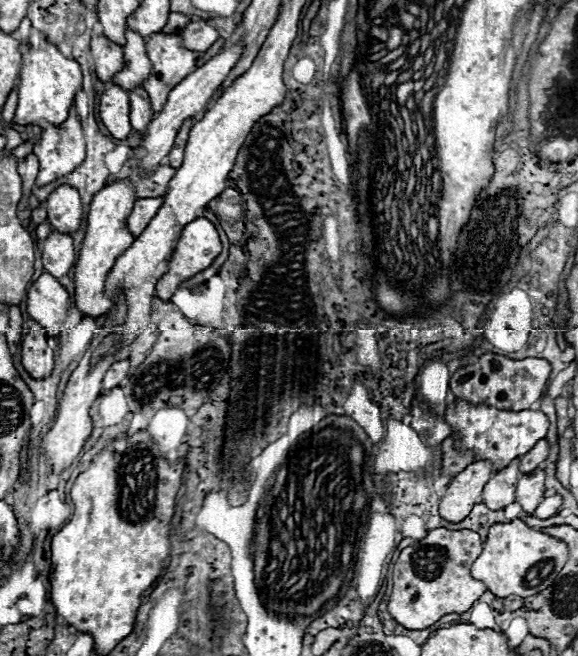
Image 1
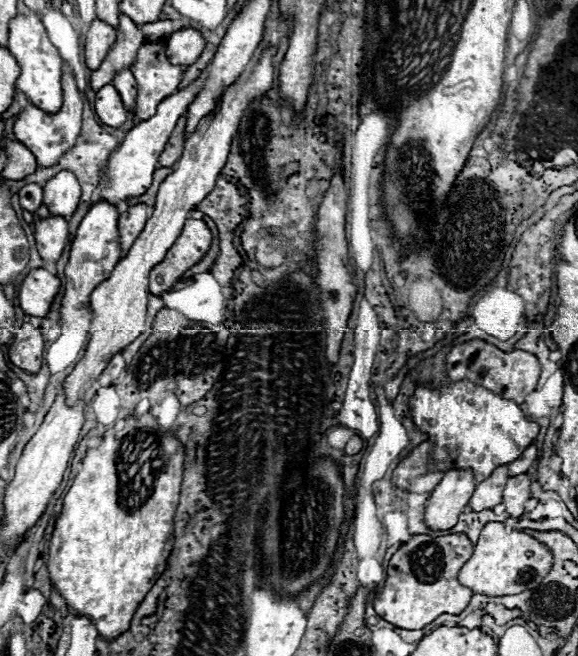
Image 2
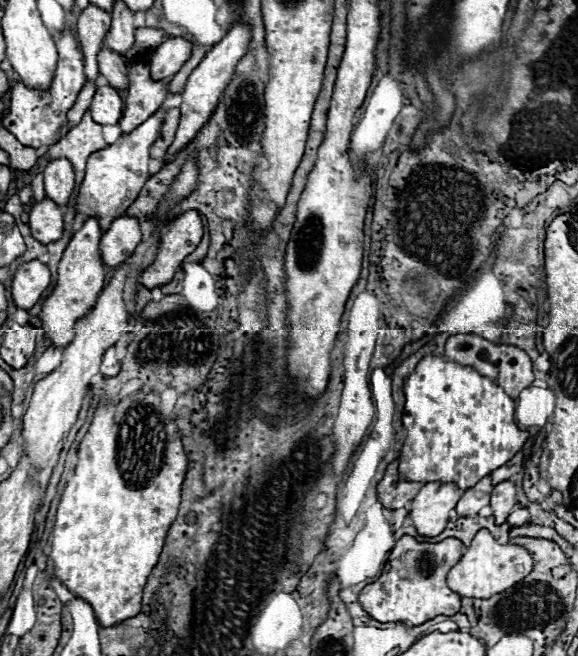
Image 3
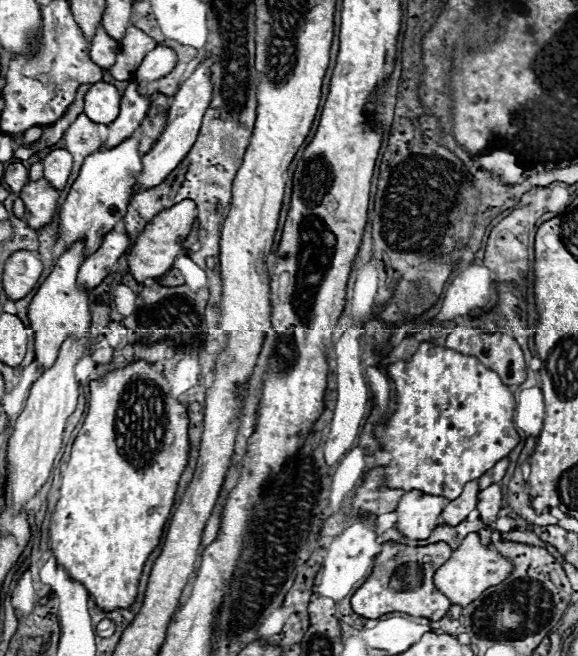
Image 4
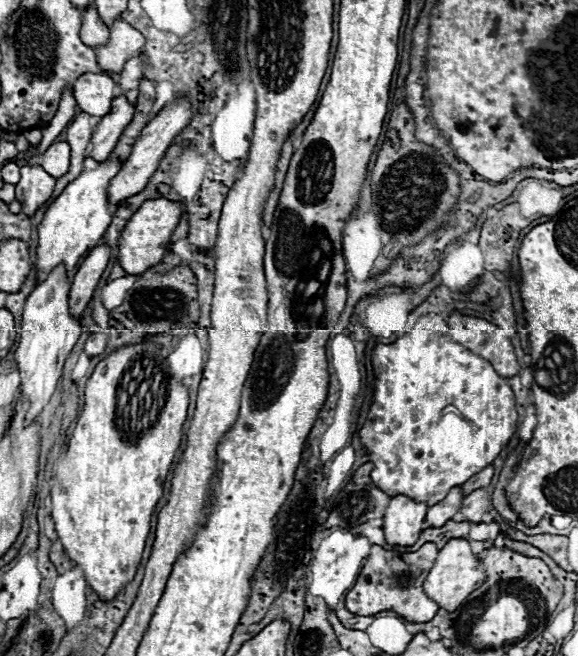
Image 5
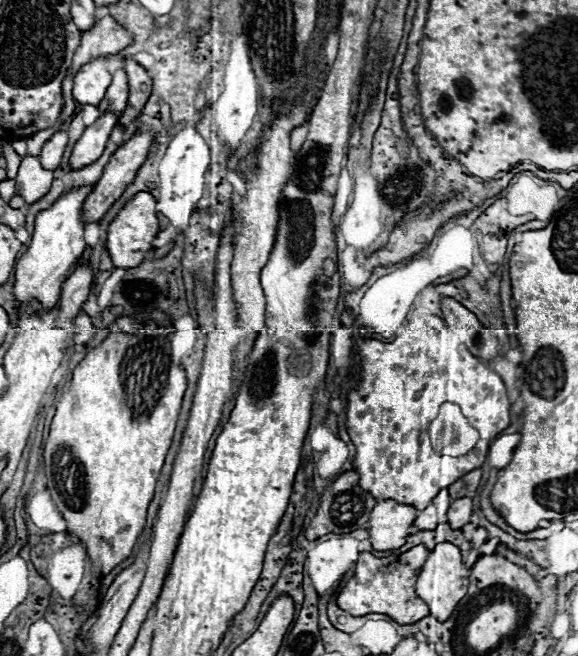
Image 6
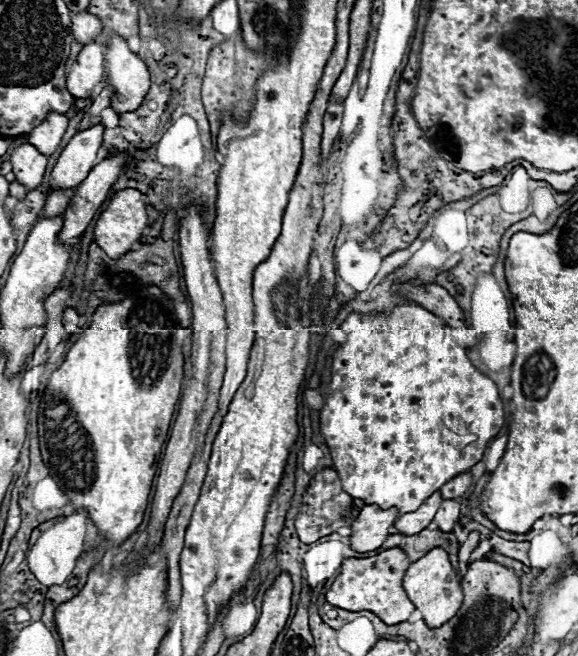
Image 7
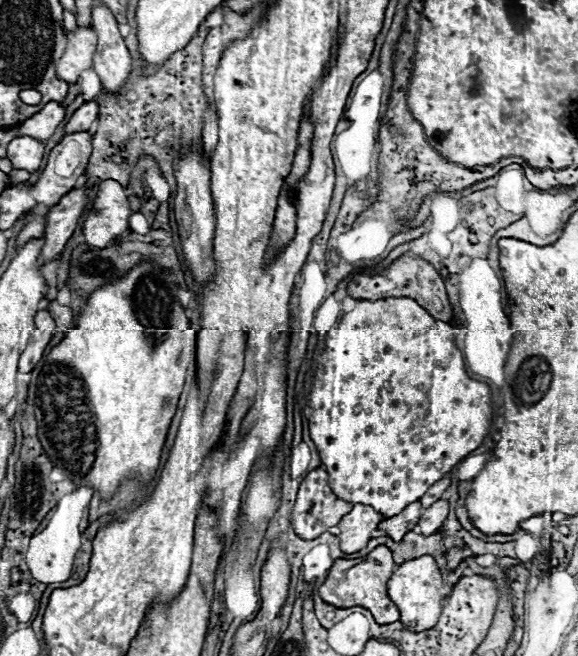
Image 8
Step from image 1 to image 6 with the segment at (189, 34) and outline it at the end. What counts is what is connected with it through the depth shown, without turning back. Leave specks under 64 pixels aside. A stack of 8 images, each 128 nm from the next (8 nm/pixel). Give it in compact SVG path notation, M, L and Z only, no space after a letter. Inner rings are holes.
M116 70L112 84L106 90L106 96L98 104L98 110L100 112L120 112L120 110L126 108L126 102L128 102L126 74L124 74L124 70Z

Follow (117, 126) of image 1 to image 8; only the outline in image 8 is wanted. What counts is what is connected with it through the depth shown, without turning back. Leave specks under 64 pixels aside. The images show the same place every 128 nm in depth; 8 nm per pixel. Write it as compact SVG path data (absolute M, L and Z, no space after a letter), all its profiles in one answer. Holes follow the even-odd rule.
M78 26L74 32L68 32L66 50L60 60L56 60L56 74L60 80L74 84L82 70L92 66L94 56L94 32L90 28Z

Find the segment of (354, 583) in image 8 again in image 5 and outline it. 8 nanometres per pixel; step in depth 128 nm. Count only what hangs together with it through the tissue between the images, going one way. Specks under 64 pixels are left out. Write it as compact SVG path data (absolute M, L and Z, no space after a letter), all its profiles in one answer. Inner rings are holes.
M426 542L416 552L394 552L384 550L380 546L370 548L370 556L366 558L364 568L360 570L360 576L354 584L354 588L346 594L346 608L352 614L358 616L374 616L384 610L394 610L398 616L402 616L408 622L428 622L438 612L438 604L434 604L424 592L422 592L422 580L426 578L426 572L430 570L430 564L434 564L434 556L438 554L436 544Z

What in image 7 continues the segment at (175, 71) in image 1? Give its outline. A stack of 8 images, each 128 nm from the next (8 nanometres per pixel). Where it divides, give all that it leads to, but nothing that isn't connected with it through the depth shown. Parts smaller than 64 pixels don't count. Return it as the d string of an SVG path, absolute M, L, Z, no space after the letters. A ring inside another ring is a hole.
M96 124L92 128L76 132L58 156L58 162L50 176L50 190L76 188L94 168L98 148L102 144L104 126Z

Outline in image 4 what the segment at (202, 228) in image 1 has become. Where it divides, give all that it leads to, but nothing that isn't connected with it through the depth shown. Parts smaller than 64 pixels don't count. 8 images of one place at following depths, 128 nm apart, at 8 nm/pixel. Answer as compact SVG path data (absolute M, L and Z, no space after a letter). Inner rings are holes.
M182 200L162 212L158 212L146 226L144 230L136 236L136 242L128 250L128 268L130 274L138 280L144 282L146 278L158 278L164 276L170 268L178 252L182 250L182 242L188 236L194 220L196 220L196 204L192 200Z

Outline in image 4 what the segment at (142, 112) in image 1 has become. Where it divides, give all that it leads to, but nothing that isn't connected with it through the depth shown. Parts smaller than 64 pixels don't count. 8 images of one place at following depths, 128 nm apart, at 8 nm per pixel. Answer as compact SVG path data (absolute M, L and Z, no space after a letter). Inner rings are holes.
M102 26L96 28L96 34L90 42L90 58L104 70L110 68L110 64L114 64L114 52L118 48L118 42L114 38L110 38Z

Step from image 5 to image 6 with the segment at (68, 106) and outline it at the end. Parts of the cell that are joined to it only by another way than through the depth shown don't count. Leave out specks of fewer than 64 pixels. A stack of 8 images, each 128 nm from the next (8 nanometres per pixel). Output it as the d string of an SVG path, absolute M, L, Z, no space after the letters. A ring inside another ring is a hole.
M104 16L96 20L92 28L80 34L80 46L74 52L74 74L86 60L92 60L94 56L118 54L120 50L130 46L130 42L132 42L130 32L116 24L114 18Z

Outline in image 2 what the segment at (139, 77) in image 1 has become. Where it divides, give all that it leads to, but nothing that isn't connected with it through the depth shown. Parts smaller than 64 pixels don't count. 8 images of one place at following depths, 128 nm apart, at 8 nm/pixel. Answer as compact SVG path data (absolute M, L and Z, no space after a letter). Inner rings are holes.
M120 14L120 24L116 28L116 42L110 46L104 62L98 70L92 70L90 76L90 88L98 92L102 86L112 82L112 76L120 68L130 68L134 62L134 56L138 54L138 48L144 44L140 28L126 16Z

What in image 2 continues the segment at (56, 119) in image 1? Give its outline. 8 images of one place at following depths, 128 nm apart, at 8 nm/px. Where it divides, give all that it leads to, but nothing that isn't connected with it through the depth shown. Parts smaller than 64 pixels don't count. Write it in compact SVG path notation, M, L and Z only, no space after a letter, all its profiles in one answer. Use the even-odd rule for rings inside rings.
M34 12L16 14L10 20L8 50L18 60L18 66L20 66L20 76L16 80L16 88L22 90L26 94L26 98L32 100L32 104L42 108L44 112L50 112L50 114L58 112L58 108L62 104L62 86L60 86L62 58L60 58L56 46L52 46L52 42L48 40L44 26Z

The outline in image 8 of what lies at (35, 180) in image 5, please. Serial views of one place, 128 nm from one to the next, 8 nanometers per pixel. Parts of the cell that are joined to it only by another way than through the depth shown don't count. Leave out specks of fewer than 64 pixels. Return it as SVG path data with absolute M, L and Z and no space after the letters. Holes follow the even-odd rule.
M16 136L8 144L8 158L14 168L34 172L40 168L44 156L44 144L32 136Z

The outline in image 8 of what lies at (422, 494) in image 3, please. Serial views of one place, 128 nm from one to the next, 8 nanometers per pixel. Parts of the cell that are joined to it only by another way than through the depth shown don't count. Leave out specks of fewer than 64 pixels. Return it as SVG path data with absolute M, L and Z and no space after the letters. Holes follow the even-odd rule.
M354 504L354 508L340 520L338 528L338 540L340 540L340 550L346 554L354 554L360 548L368 544L372 538L372 530L376 530L378 522L382 522L384 516L372 510L370 506L364 504Z

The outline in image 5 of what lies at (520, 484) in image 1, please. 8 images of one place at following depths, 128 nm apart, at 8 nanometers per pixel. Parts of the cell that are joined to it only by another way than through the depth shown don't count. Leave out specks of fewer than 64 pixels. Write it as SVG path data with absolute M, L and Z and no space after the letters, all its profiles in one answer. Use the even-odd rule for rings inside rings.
M474 490L472 494L468 494L460 506L460 514L468 520L468 522L482 522L482 516L486 514L488 502L486 502L486 492Z

